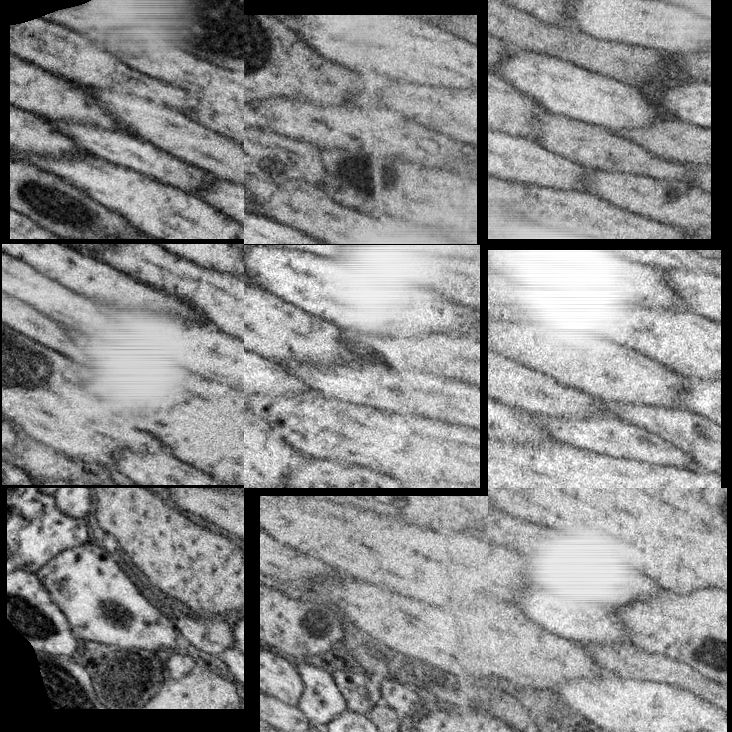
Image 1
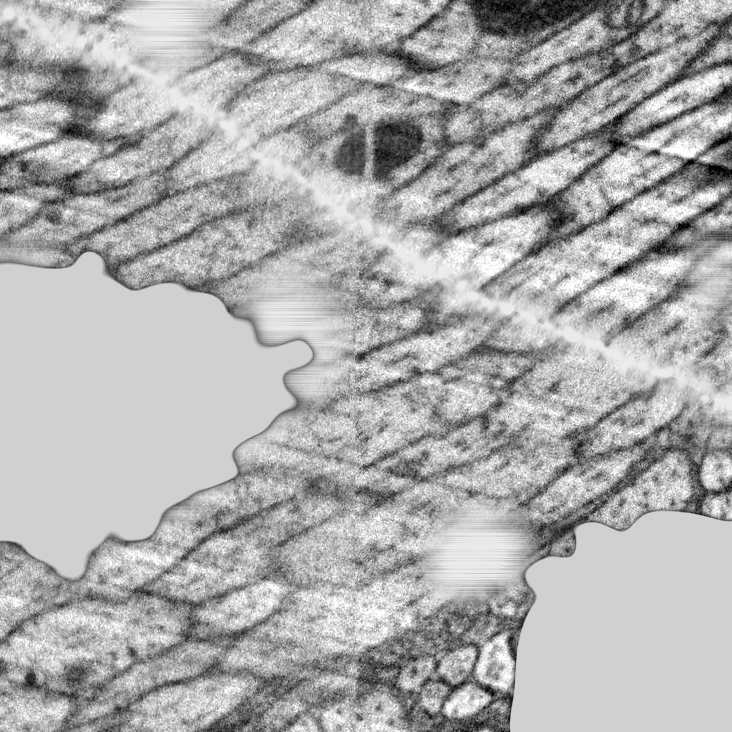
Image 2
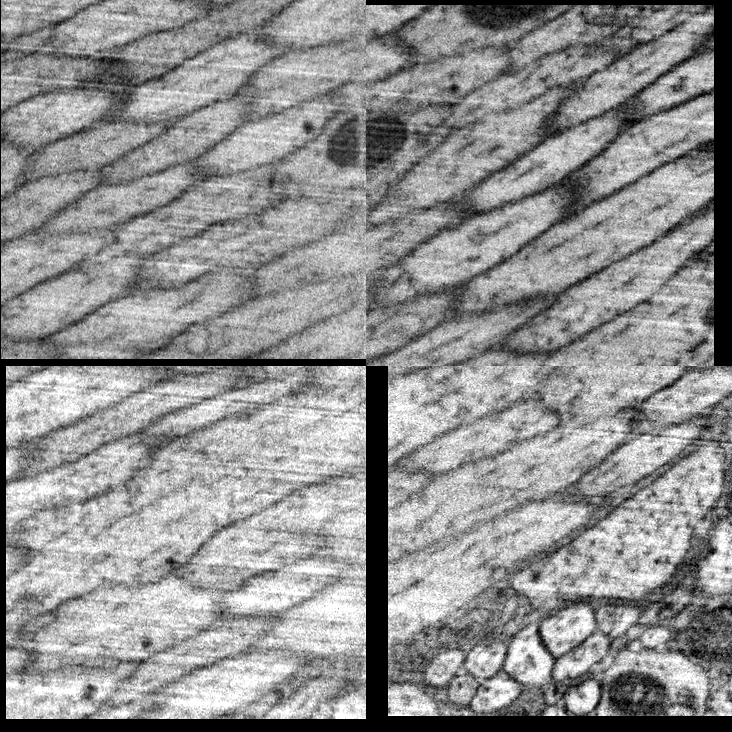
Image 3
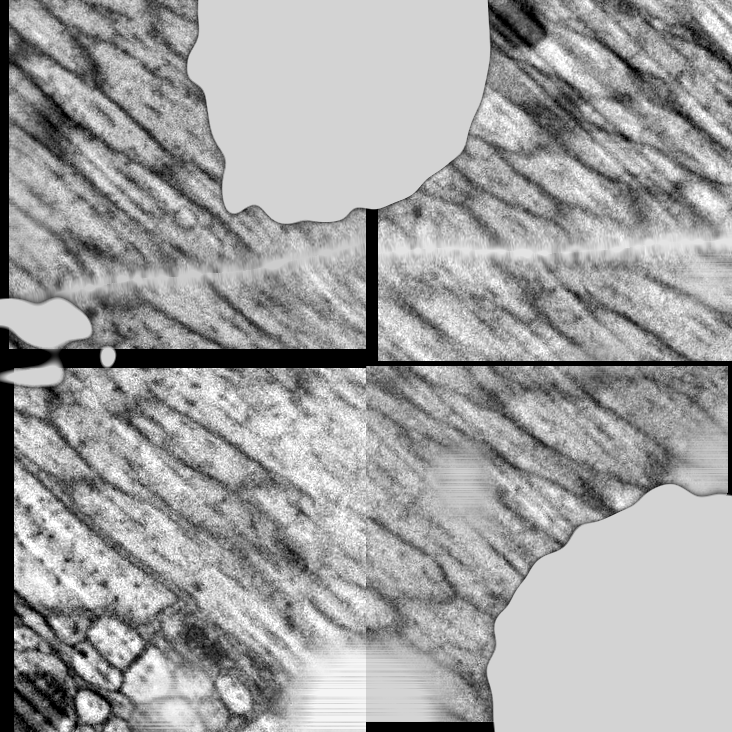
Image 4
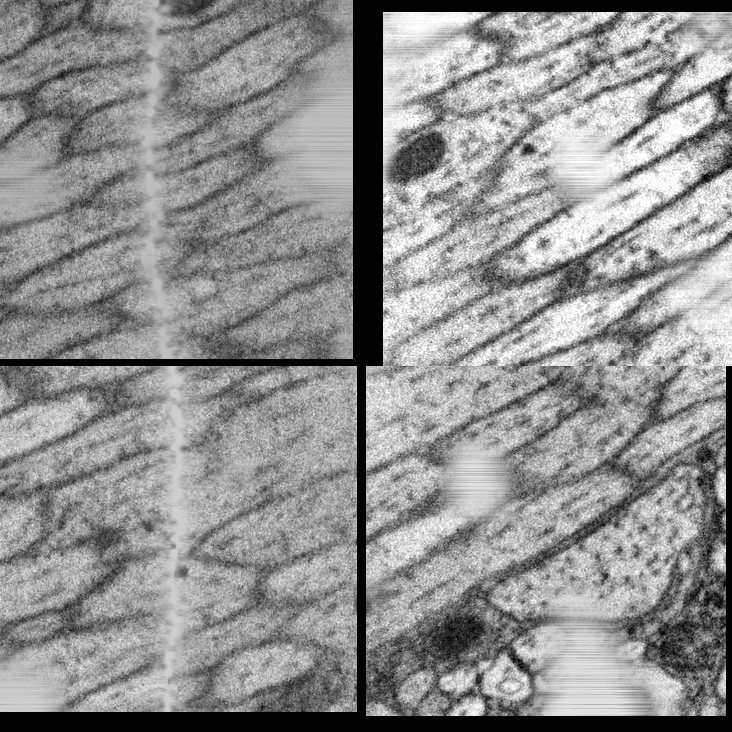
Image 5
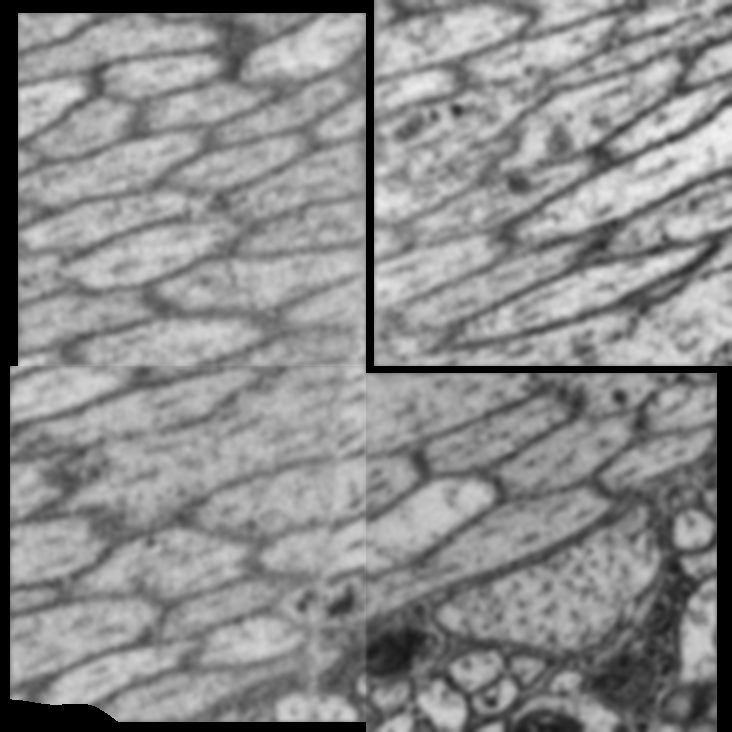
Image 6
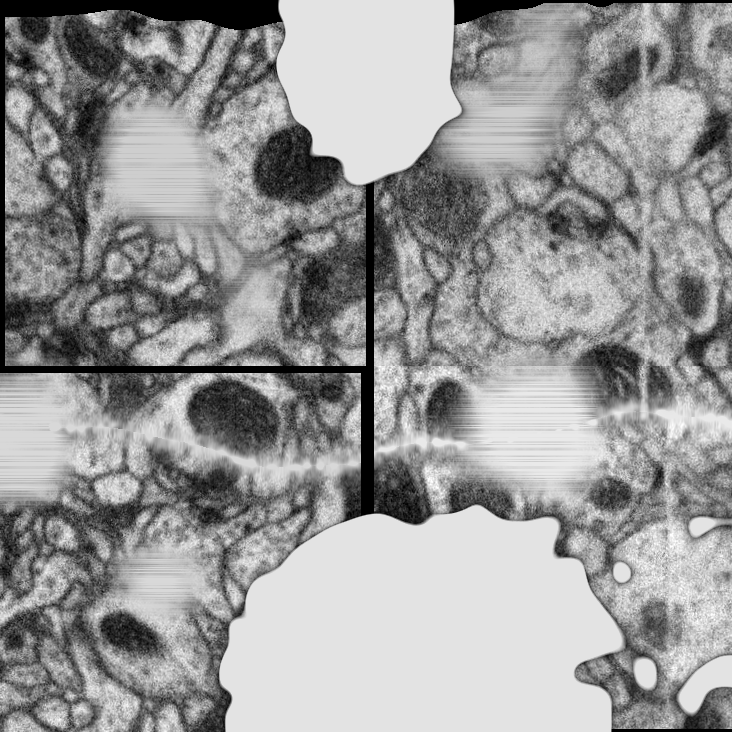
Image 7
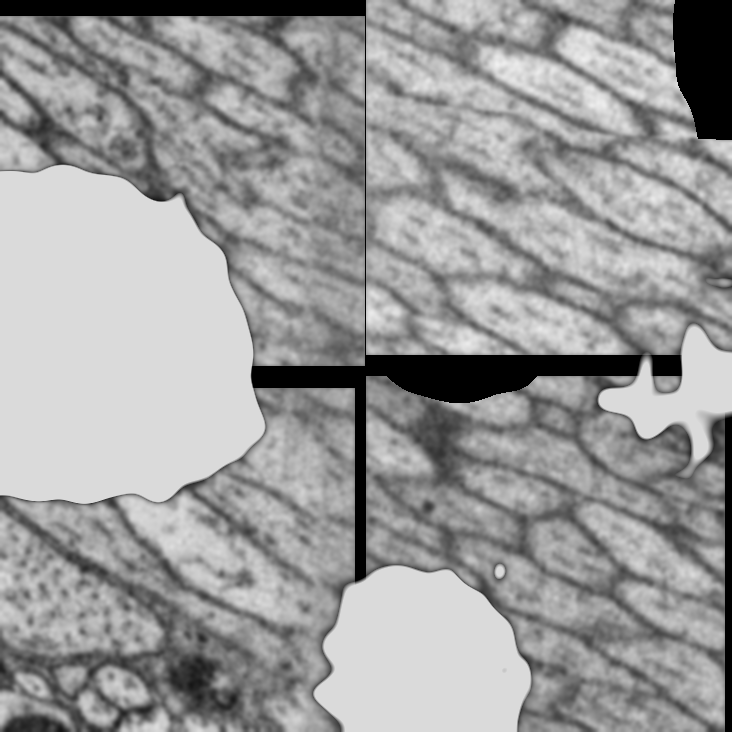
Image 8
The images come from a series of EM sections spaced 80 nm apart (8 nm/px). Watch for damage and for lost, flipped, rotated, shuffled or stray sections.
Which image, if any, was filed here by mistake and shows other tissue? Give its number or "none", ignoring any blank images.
7

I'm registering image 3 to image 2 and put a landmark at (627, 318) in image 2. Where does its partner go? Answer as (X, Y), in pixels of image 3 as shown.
(602, 316)

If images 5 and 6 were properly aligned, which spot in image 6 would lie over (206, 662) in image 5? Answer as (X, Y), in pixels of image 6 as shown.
(172, 635)

